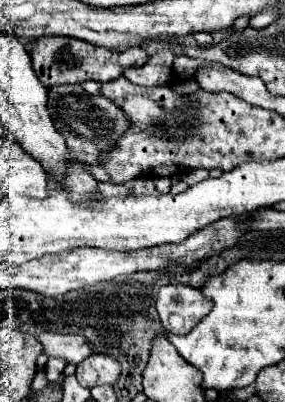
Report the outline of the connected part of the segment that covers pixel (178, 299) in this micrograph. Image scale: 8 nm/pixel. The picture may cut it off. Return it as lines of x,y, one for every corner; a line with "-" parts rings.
165,285
159,289
159,299
157,299
157,311
163,323
163,329
173,335
187,335
209,311
211,311
211,301
203,297
201,289
189,287
189,285

